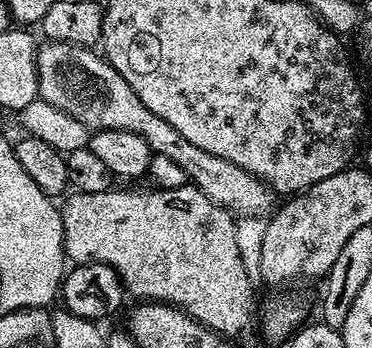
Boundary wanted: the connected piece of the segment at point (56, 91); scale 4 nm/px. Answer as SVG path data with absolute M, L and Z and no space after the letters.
M44 42L37 53L37 73L40 100L63 110L88 129L125 129L145 137L154 154L173 157L173 161L185 169L193 186L201 189L201 193L205 193L205 197L212 199L218 207L230 211L232 216L263 217L272 210L273 192L262 179L233 165L233 161L225 161L225 157L213 157L213 153L205 153L205 149L197 149L197 145L185 141L173 125L157 117L157 113L140 101L125 77L121 77L121 73L117 73L117 69L113 69L98 50L72 43Z

